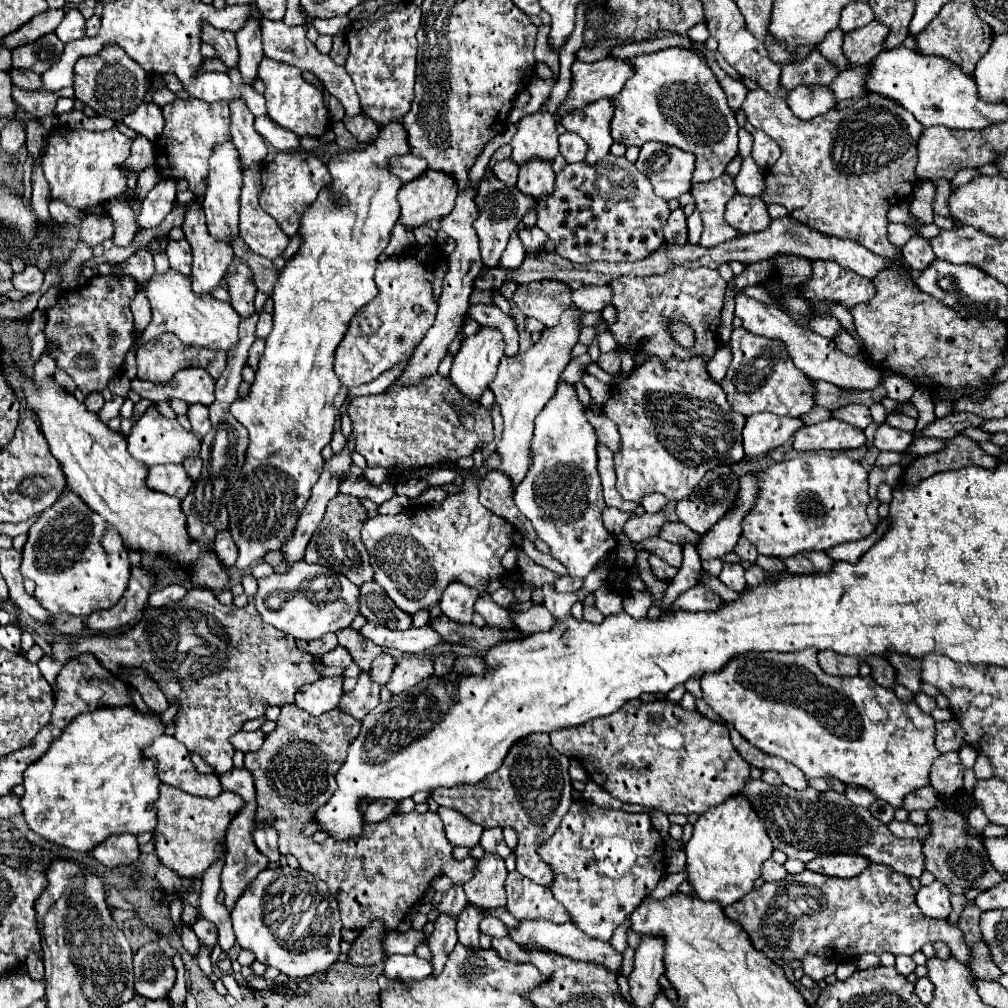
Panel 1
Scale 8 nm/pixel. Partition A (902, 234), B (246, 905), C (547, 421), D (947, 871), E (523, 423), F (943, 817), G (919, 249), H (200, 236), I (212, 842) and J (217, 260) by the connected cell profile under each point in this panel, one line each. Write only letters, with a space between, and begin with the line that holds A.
A
B
C
D F
E
G
H J
I

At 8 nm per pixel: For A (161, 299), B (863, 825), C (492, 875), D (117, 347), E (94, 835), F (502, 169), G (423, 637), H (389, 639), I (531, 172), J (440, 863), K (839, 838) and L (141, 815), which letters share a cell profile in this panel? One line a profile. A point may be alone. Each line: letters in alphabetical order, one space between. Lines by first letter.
A
B K
C
D
E L
F
G H
I
J

